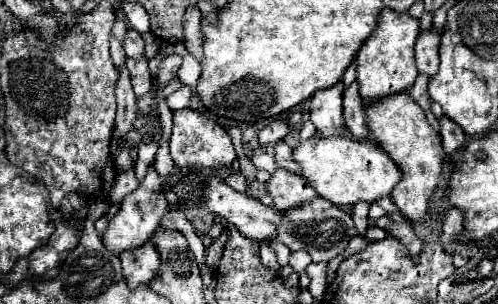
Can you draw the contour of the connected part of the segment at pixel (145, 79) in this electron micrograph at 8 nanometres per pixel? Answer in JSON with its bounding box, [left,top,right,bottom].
[126,58,152,98]

